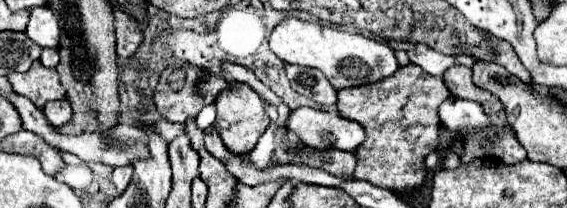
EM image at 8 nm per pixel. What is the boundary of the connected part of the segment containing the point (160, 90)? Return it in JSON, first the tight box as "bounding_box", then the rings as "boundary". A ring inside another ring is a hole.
{"bounding_box":[153,64,229,124],"boundary":[[[187,64],[187,80],[183,90],[175,92],[169,88],[167,76],[171,74],[171,68],[163,70],[163,76],[159,78],[159,84],[153,94],[153,102],[157,106],[157,112],[169,120],[183,124],[187,118],[195,118],[199,110],[207,104],[213,104],[219,92],[229,88],[229,82],[221,76],[209,74],[207,82],[201,80],[205,68]]]}

